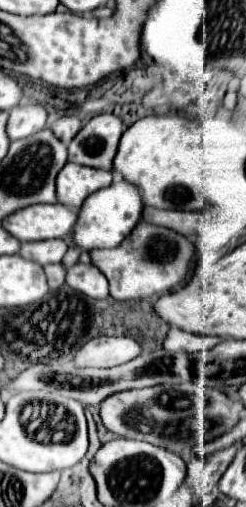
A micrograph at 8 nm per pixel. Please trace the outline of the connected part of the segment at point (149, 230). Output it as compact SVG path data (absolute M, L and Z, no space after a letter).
M139 221L119 247L93 249L89 255L91 263L105 273L111 285L111 297L117 301L127 301L167 293L181 285L195 255L195 245L171 229Z

